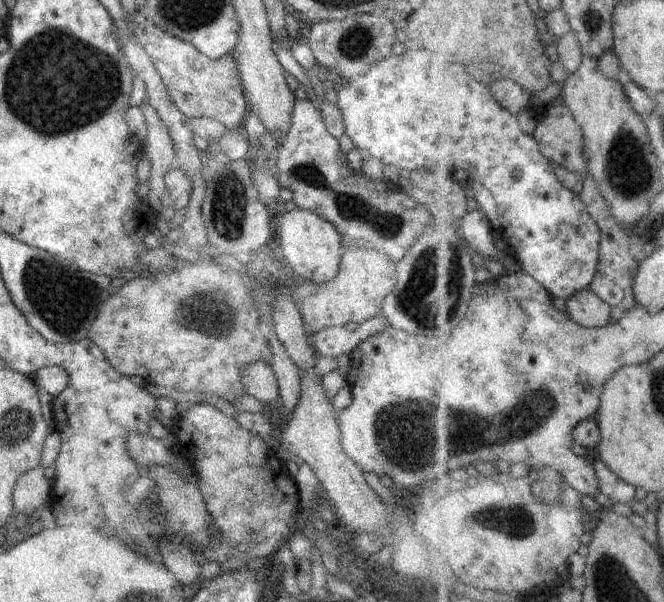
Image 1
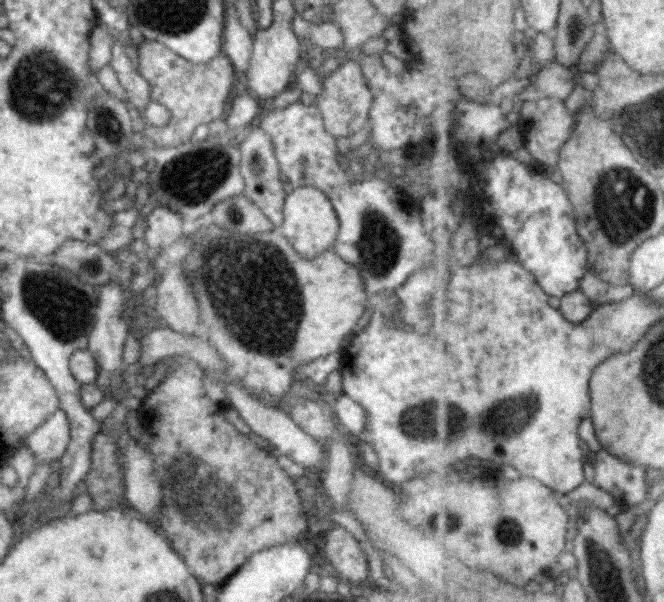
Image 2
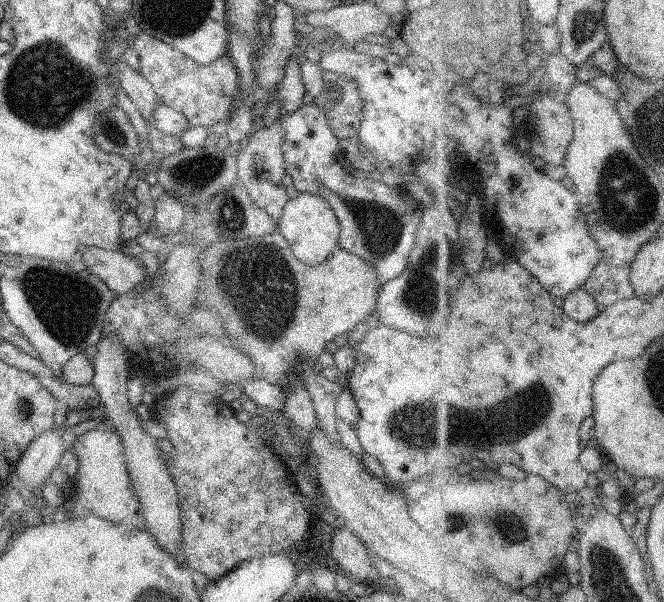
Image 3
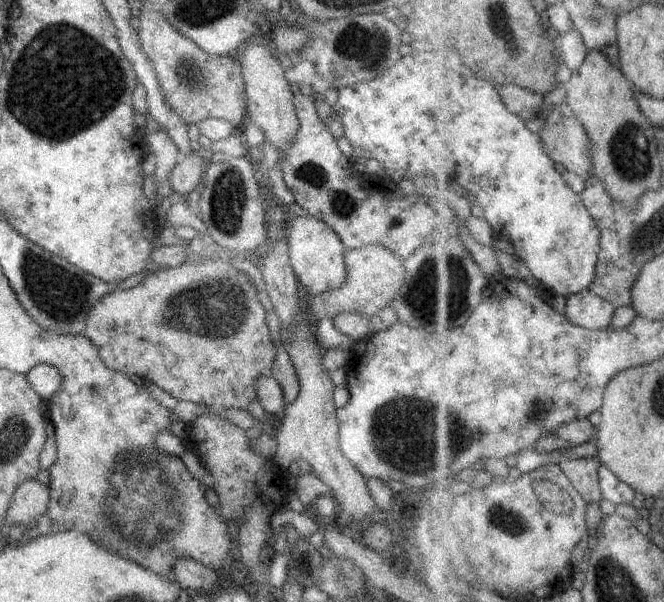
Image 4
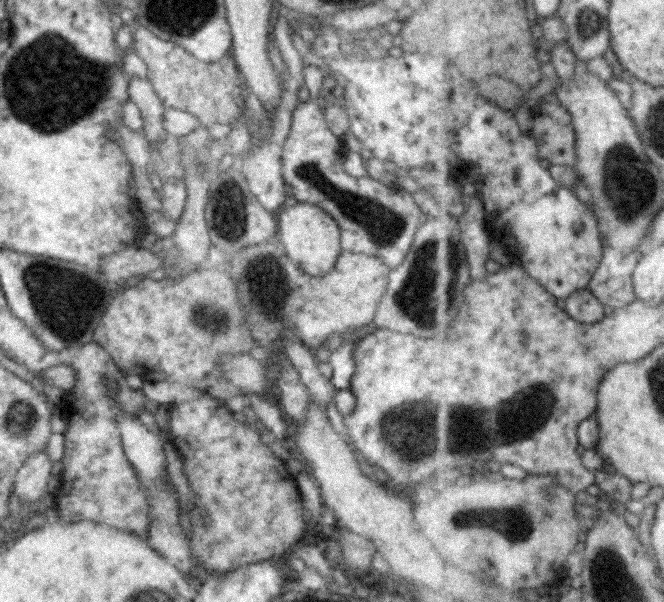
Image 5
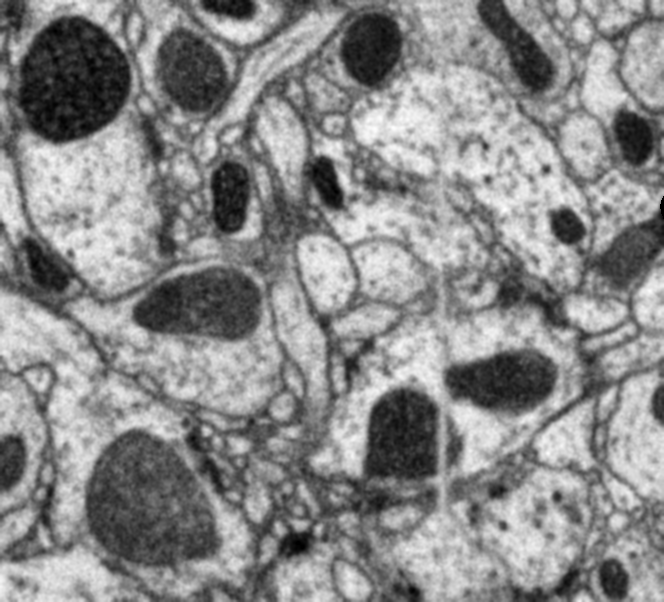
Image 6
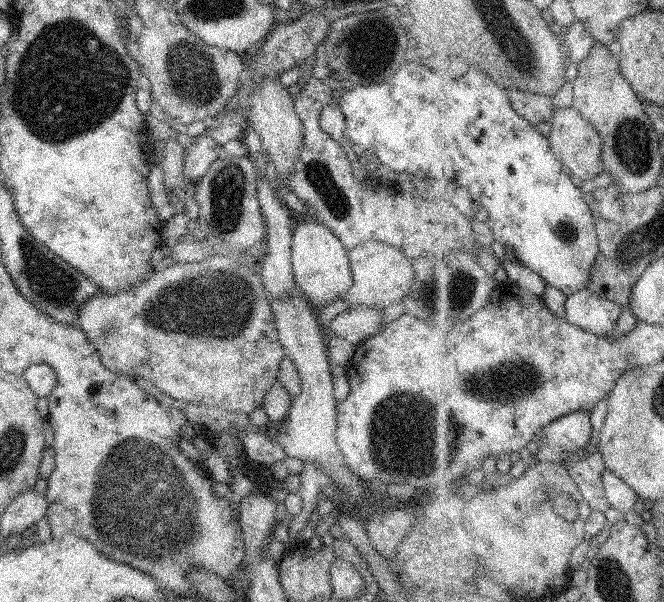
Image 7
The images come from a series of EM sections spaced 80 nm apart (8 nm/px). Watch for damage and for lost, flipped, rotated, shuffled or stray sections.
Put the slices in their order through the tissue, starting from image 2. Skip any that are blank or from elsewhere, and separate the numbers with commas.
2, 3, 5, 1, 4, 7, 6

